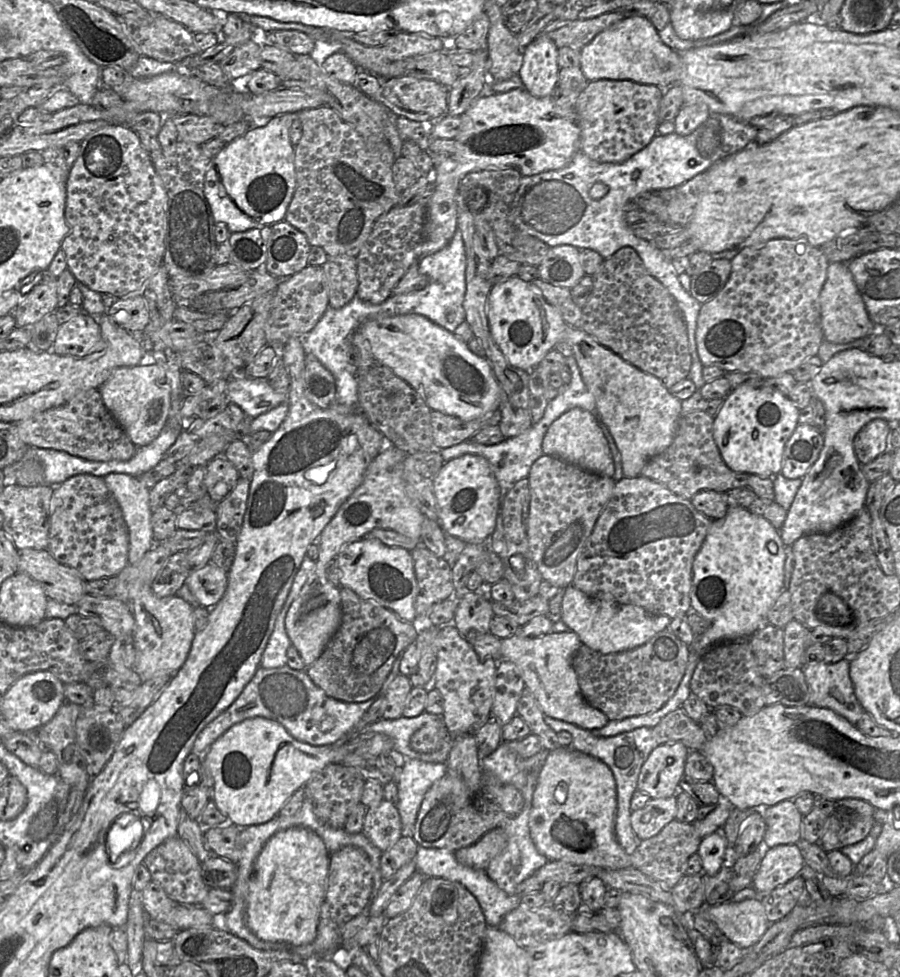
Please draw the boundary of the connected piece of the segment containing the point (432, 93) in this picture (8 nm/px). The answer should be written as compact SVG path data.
M399 76L383 81L379 102L398 117L433 123L446 114L449 90L434 80Z

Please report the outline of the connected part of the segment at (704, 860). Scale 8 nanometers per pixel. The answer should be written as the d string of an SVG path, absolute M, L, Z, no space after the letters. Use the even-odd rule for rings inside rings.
M717 831L701 839L697 854L701 859L702 874L711 876L728 864L729 845L721 831Z

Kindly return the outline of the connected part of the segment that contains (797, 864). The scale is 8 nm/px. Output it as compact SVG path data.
M799 844L777 845L765 849L754 875L752 887L760 897L800 874L805 862Z

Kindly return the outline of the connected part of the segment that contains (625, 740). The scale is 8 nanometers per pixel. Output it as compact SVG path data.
M545 716L546 724L556 733L568 732L572 737L571 747L604 762L612 771L617 790L617 811L614 822L614 833L617 842L624 850L632 850L638 845L631 826L630 803L634 792L637 790L638 776L644 762L654 748L658 746L653 736L653 728L641 727L629 732L624 732L611 737L597 737L591 731L582 729L574 724Z

